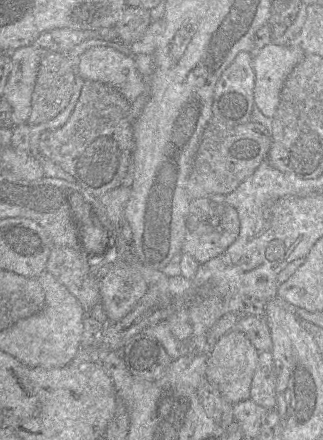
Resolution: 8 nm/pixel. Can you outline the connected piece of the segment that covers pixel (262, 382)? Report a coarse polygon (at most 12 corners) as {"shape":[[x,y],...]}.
{"shape":[[271,351],[259,352],[250,397],[276,406]]}

